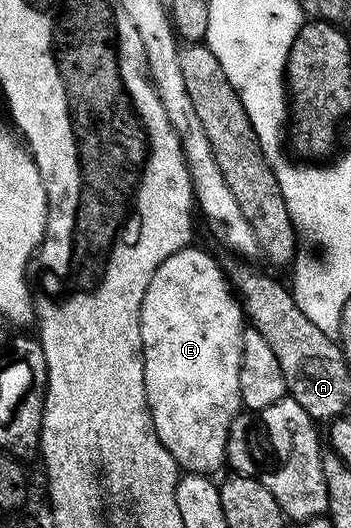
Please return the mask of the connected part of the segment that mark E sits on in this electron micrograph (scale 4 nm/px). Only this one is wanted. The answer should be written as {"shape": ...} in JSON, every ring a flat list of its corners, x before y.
{"shape":[[192,245,183,251,178,251,159,266,157,273,153,273,153,281,149,281,149,289,145,289,145,301,141,305,141,341,143,342,143,368,145,369,145,393,147,404,151,410,151,420,155,426,157,437,161,445,165,445,168,453,175,458,180,468,188,472,210,476,213,472,224,466,227,458,227,434,231,422,240,414,239,401,239,374,241,373,241,353,243,352,243,333,245,330,245,316,240,300,237,298,228,276,219,268,219,263,211,255,198,251,198,246]]}

